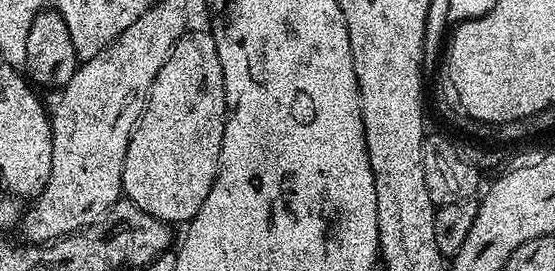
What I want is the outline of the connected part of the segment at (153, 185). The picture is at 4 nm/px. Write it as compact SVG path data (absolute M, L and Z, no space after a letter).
M206 28L187 29L180 36L180 40L176 40L160 72L156 73L146 107L131 133L123 164L122 193L125 201L136 204L136 208L156 216L161 222L190 223L196 212L200 212L200 204L208 200L208 192L218 175L227 113L224 72L220 68L220 56L216 52L214 35Z

